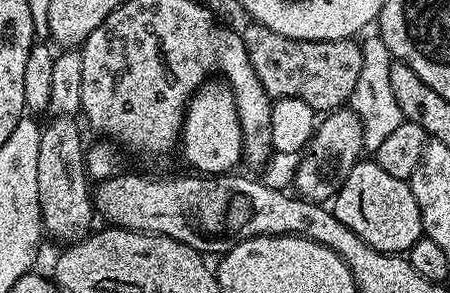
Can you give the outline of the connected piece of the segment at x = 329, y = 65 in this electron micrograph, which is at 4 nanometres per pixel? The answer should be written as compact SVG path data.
M255 21L240 31L251 68L259 76L259 84L269 93L270 99L297 97L306 101L316 112L332 112L348 103L359 81L363 68L362 43L356 37L343 40L295 40L271 32L271 28Z

